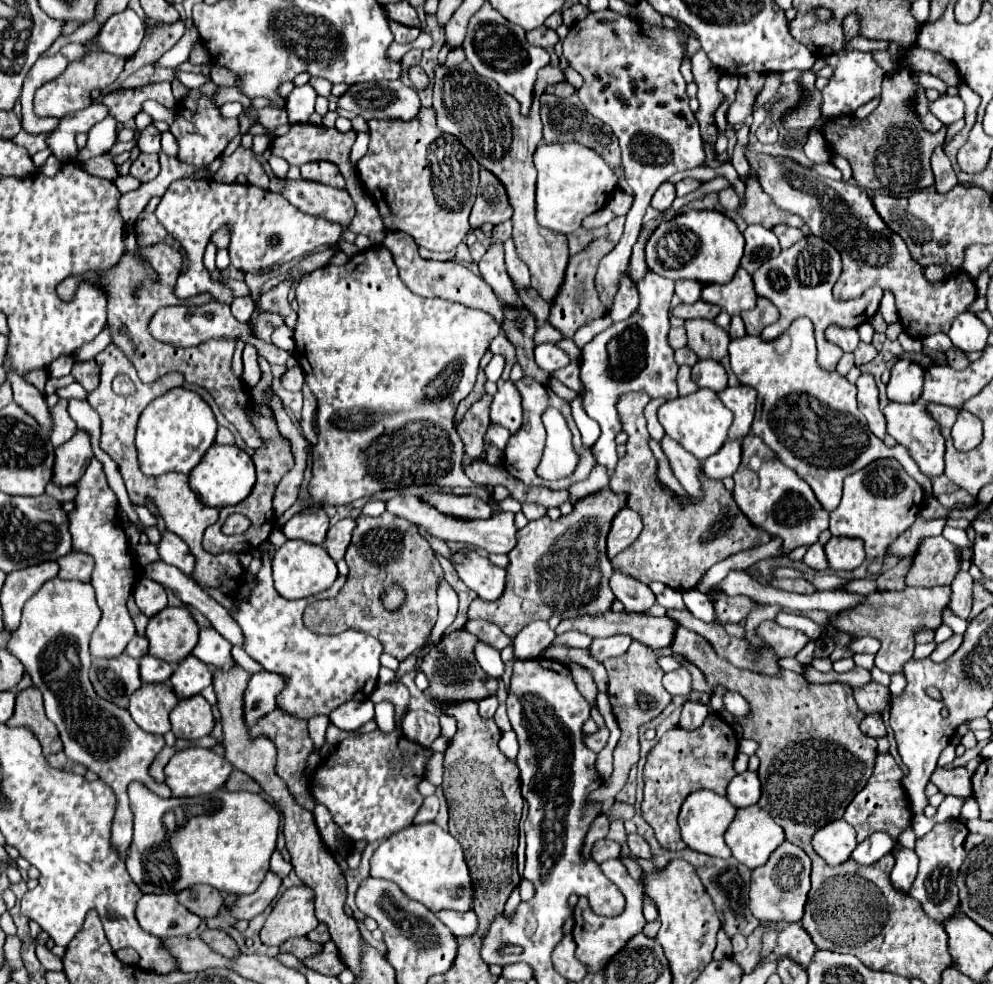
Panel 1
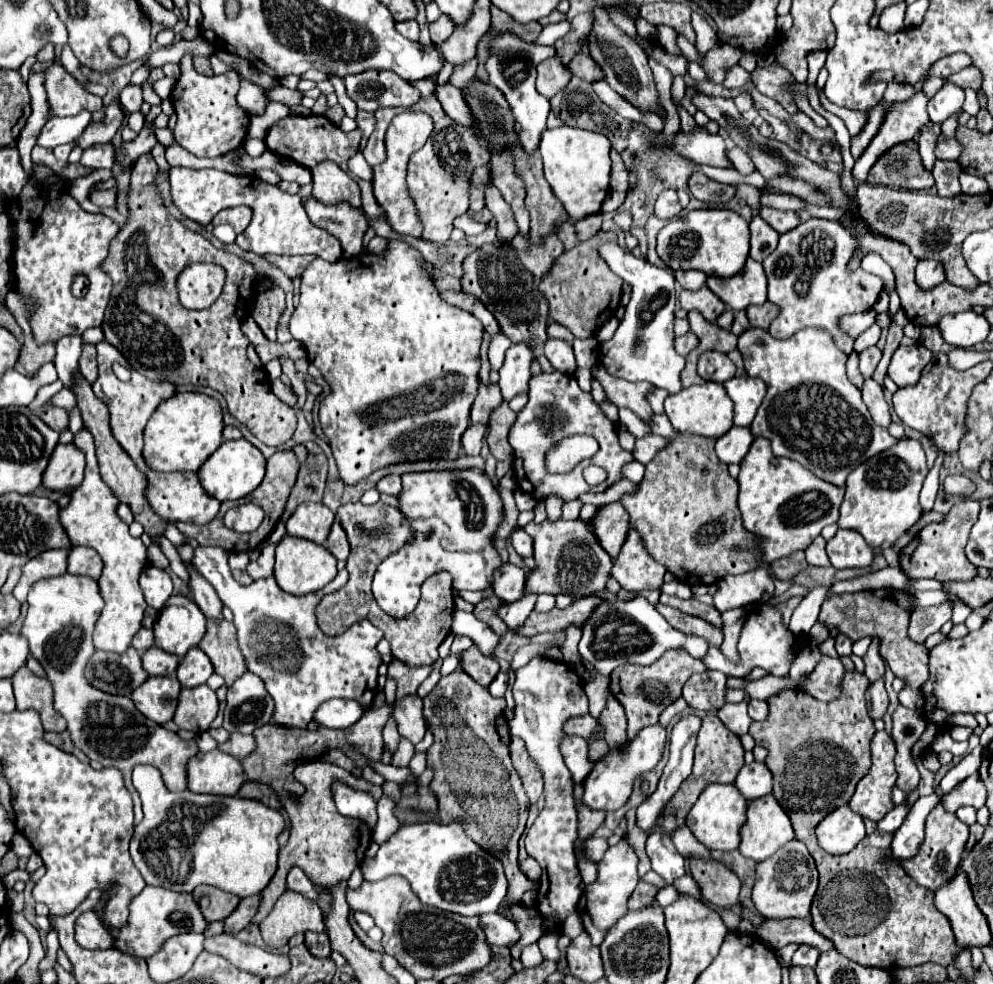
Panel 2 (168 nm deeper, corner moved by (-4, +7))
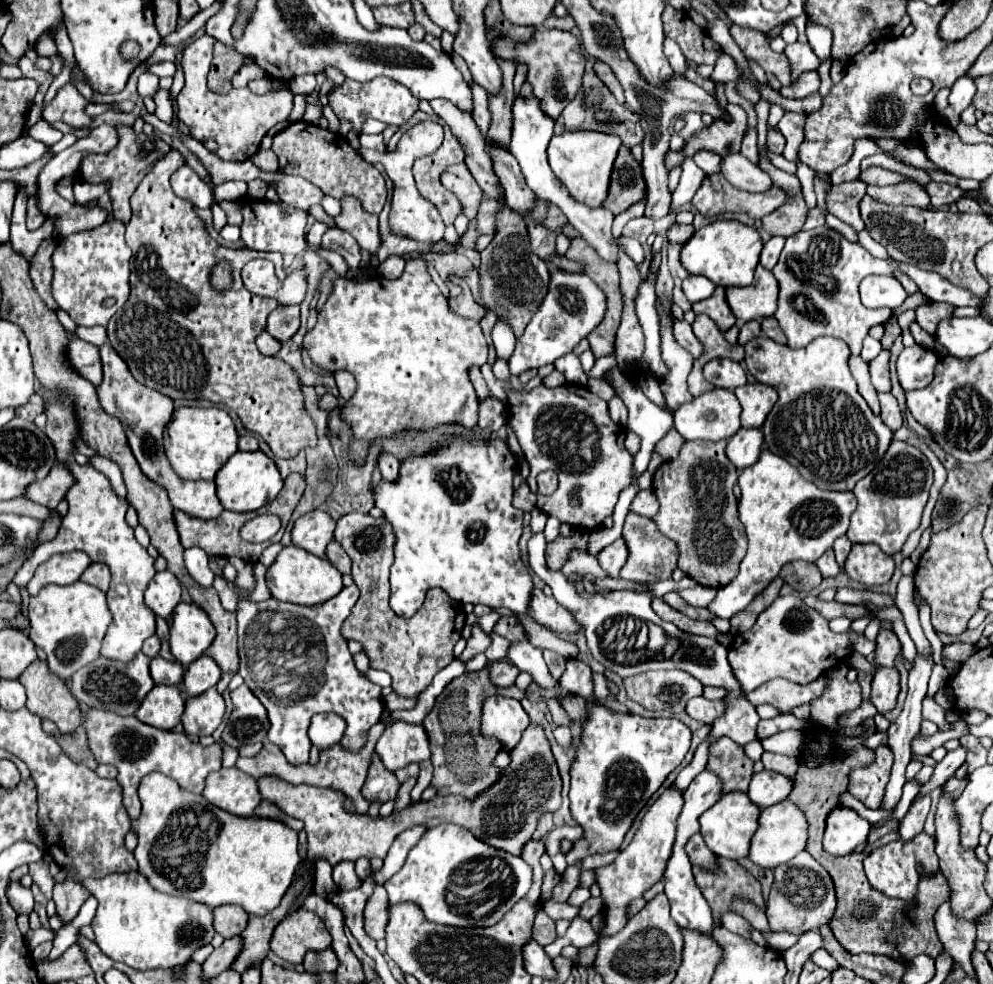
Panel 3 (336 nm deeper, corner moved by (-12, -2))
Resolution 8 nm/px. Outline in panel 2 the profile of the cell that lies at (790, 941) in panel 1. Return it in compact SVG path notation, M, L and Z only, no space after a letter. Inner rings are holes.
M800 944L794 958L792 958L792 966L810 966L810 968L814 968L816 962L818 962L818 956L820 956L820 950L816 950L814 946L808 946L808 944Z

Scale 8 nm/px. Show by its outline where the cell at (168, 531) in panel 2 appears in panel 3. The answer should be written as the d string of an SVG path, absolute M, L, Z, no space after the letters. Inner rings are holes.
M190 547L184 551L184 561L186 561L186 569L190 571L190 575L204 587L210 587L214 583L214 573L208 567L208 555L198 549L198 547Z

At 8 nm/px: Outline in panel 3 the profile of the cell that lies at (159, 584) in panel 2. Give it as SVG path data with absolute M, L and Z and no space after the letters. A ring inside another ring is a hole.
M168 569L156 573L144 591L144 603L158 617L166 619L172 613L172 609L180 603L180 583L176 575Z

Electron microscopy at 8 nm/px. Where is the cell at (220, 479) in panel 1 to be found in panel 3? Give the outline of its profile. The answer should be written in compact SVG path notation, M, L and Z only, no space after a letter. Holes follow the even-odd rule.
M238 451L236 455L232 455L226 465L216 473L216 489L218 489L218 499L222 501L222 505L230 511L236 513L248 513L248 511L256 511L268 503L272 503L276 499L276 495L280 493L284 481L280 477L278 467L274 465L274 461L264 455L262 451L256 453L244 453Z

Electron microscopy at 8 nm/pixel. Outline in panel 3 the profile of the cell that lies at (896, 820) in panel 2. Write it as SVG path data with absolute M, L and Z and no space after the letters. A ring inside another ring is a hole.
M960 745L958 749L954 749L954 751L948 751L946 757L936 765L936 771L934 771L932 779L920 789L920 795L922 795L922 793L924 793L924 795L930 795L932 789L940 787L948 777L952 777L954 771L966 761L966 753L968 753L968 749L962 747L962 745Z

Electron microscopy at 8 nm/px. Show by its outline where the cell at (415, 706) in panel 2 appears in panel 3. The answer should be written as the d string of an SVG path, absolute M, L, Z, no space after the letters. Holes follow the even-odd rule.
M388 717L386 733L376 745L376 753L388 771L398 771L410 763L420 763L430 759L430 747L424 727L414 727L408 723L394 721Z

